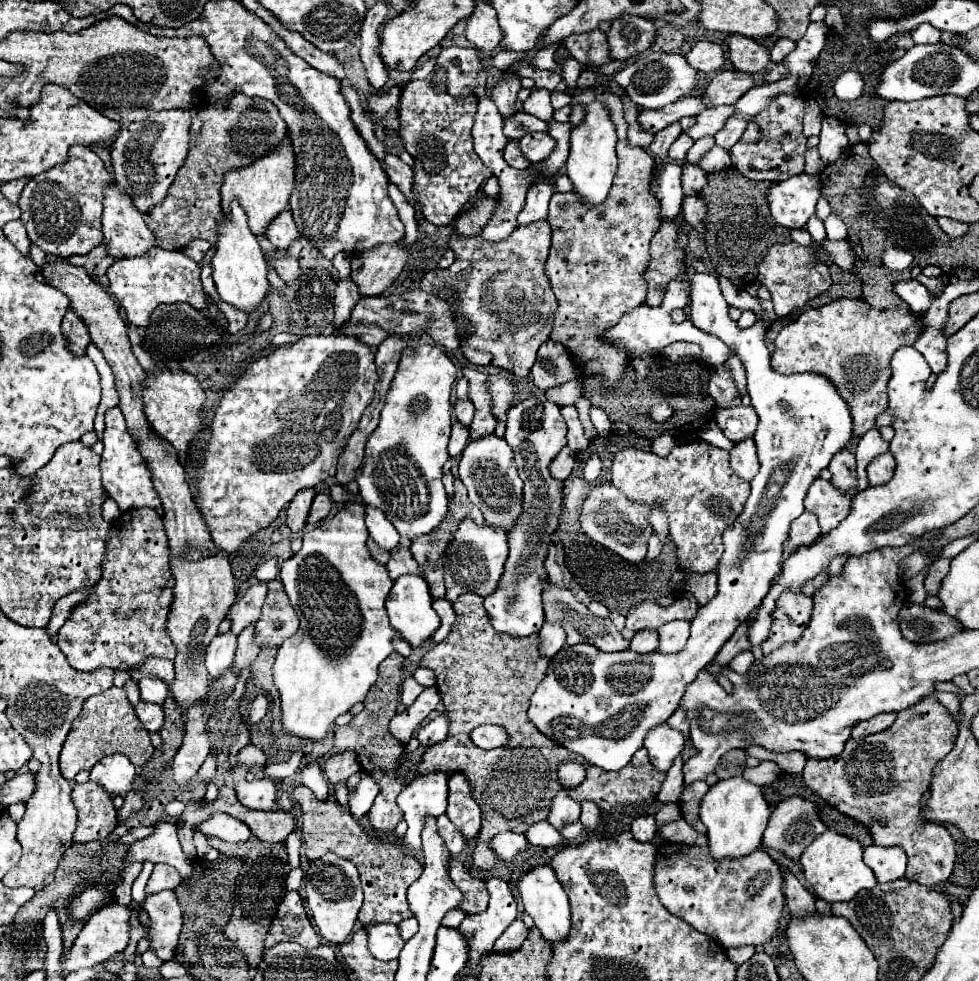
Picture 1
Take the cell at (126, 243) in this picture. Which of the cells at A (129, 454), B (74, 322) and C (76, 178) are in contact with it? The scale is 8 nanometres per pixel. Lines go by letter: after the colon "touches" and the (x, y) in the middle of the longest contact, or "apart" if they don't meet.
A: apart
B: apart
C: touches (102, 212)

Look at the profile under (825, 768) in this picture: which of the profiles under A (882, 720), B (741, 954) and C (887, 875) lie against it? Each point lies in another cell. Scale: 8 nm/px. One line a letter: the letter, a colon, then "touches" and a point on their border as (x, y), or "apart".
A: touches (876, 732)
B: apart
C: touches (899, 848)

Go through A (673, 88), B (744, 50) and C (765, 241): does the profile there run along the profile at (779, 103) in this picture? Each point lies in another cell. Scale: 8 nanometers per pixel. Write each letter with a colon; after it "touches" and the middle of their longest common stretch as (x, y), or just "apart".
A: apart
B: apart
C: touches (749, 177)

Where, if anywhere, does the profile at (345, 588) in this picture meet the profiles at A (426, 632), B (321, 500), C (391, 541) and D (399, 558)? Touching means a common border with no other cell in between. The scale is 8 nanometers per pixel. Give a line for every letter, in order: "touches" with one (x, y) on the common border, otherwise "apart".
A: touches (390, 622)
B: touches (318, 523)
C: touches (365, 523)
D: touches (388, 573)

